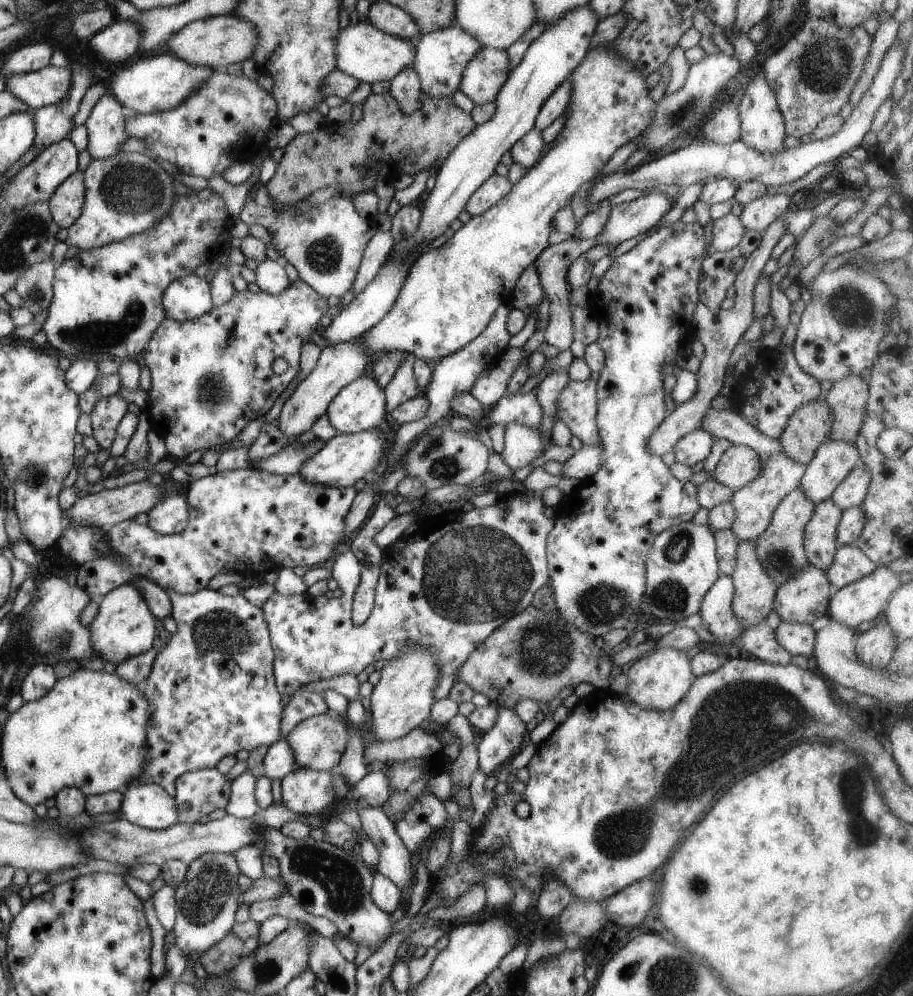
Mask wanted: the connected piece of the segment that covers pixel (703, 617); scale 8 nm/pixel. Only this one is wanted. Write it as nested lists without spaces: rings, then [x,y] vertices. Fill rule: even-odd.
[[[721,575],[704,594],[698,612],[701,625],[725,644],[732,643],[736,637],[743,635],[743,630],[732,613],[734,592],[731,576]]]

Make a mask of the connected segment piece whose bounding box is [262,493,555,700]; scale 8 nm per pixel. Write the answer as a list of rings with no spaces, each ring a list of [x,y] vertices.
[[[506,493],[505,495],[499,496],[499,499],[500,500],[498,500],[496,504],[492,504],[492,506],[486,508],[475,508],[472,506],[472,510],[469,512],[454,509],[438,514],[437,516],[428,515],[421,518],[419,528],[416,532],[409,536],[403,535],[395,544],[386,548],[383,551],[381,572],[377,588],[375,589],[375,606],[366,622],[362,625],[354,625],[354,622],[352,621],[353,599],[357,587],[361,582],[362,565],[360,565],[360,562],[351,550],[339,555],[332,566],[331,578],[336,580],[343,594],[340,598],[334,598],[329,595],[329,602],[326,602],[322,608],[312,608],[312,606],[310,606],[311,598],[308,594],[292,597],[281,596],[274,592],[274,594],[266,600],[262,610],[264,619],[270,628],[271,646],[274,652],[273,674],[279,694],[292,693],[311,681],[329,680],[343,674],[353,674],[357,676],[365,670],[368,665],[375,661],[381,659],[388,661],[406,649],[424,647],[425,649],[430,649],[431,653],[434,653],[439,660],[439,688],[436,688],[435,700],[449,697],[450,690],[456,682],[455,673],[457,672],[457,669],[468,659],[468,656],[476,649],[476,646],[484,642],[484,640],[486,640],[496,628],[499,628],[504,624],[506,620],[523,612],[524,608],[527,608],[529,605],[533,605],[533,599],[536,592],[541,587],[544,587],[550,578],[550,574],[548,573],[547,539],[554,527],[555,520],[544,513],[547,506],[544,504],[542,496],[527,495],[526,493]]]

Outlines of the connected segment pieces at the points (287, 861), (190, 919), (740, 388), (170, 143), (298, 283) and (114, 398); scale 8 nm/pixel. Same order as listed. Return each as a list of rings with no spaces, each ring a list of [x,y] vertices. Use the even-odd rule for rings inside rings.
[[[262,823],[255,828],[250,846],[258,847],[262,854],[277,861],[285,893],[292,895],[309,914],[332,921],[339,933],[356,946],[374,945],[374,952],[391,935],[392,924],[398,921],[400,914],[383,912],[372,901],[374,869],[367,867],[353,852],[326,840],[316,842],[311,837],[295,840]]]
[[[205,853],[189,865],[184,882],[175,890],[176,919],[174,934],[176,945],[183,951],[184,957],[191,958],[192,952],[204,953],[217,941],[232,931],[235,926],[235,913],[239,906],[237,899],[241,893],[236,878],[239,876],[239,867],[232,853]]]
[[[780,344],[776,348],[762,348],[759,355],[756,356],[756,364],[752,364],[752,369],[746,372],[743,379],[743,385],[736,385],[734,382],[730,383],[727,388],[729,395],[736,403],[739,414],[749,424],[752,424],[752,427],[756,428],[757,432],[772,439],[780,440],[790,416],[800,406],[825,397],[825,392],[822,392],[821,382],[804,372],[794,357],[793,347],[790,348],[790,346],[785,346],[784,344]]]
[[[212,70],[212,76],[174,109],[126,116],[125,132],[130,138],[142,140],[148,154],[175,164],[181,173],[200,176],[208,181],[214,176],[222,175],[235,162],[252,162],[262,150],[267,150],[270,136],[278,125],[277,110],[277,102],[272,92],[265,91],[258,85],[257,80],[251,80],[244,74],[234,76],[226,70]]]
[[[298,279],[295,282],[292,282],[286,291],[280,292],[278,295],[268,295],[263,291],[258,292],[257,294],[249,291],[236,291],[228,302],[222,304],[220,307],[214,306],[211,312],[200,316],[195,320],[179,322],[165,317],[164,320],[160,322],[160,326],[158,326],[158,329],[154,332],[152,339],[148,342],[148,345],[144,350],[144,362],[146,362],[146,366],[150,368],[152,373],[152,388],[148,391],[150,403],[144,409],[144,412],[147,414],[152,429],[164,438],[167,456],[182,463],[193,451],[210,449],[232,441],[243,432],[250,422],[264,416],[271,409],[274,402],[276,402],[276,399],[299,374],[302,347],[305,344],[313,342],[311,340],[312,334],[317,332],[318,323],[321,317],[326,315],[328,310],[330,310],[328,300],[316,292],[316,290],[313,290],[307,283]],[[278,358],[283,358],[288,363],[288,370],[282,372],[282,374],[276,374],[276,372],[274,372],[274,362],[278,360]]]
[[[118,394],[102,398],[91,411],[94,439],[102,450],[108,450],[114,443],[117,427],[128,413],[126,403]]]

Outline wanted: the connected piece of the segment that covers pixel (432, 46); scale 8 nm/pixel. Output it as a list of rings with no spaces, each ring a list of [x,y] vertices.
[[[454,24],[448,28],[440,28],[436,32],[421,35],[416,41],[416,58],[414,58],[414,70],[420,77],[422,91],[434,98],[453,96],[460,88],[460,81],[468,62],[482,44],[466,30]]]

